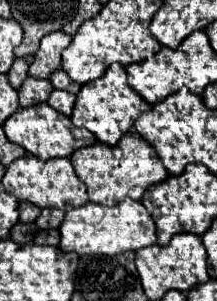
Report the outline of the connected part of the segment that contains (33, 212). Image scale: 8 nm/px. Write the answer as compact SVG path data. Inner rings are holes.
M21 202L19 206L19 218L21 222L35 222L41 214L41 208L37 208L35 204L29 204L29 202Z

